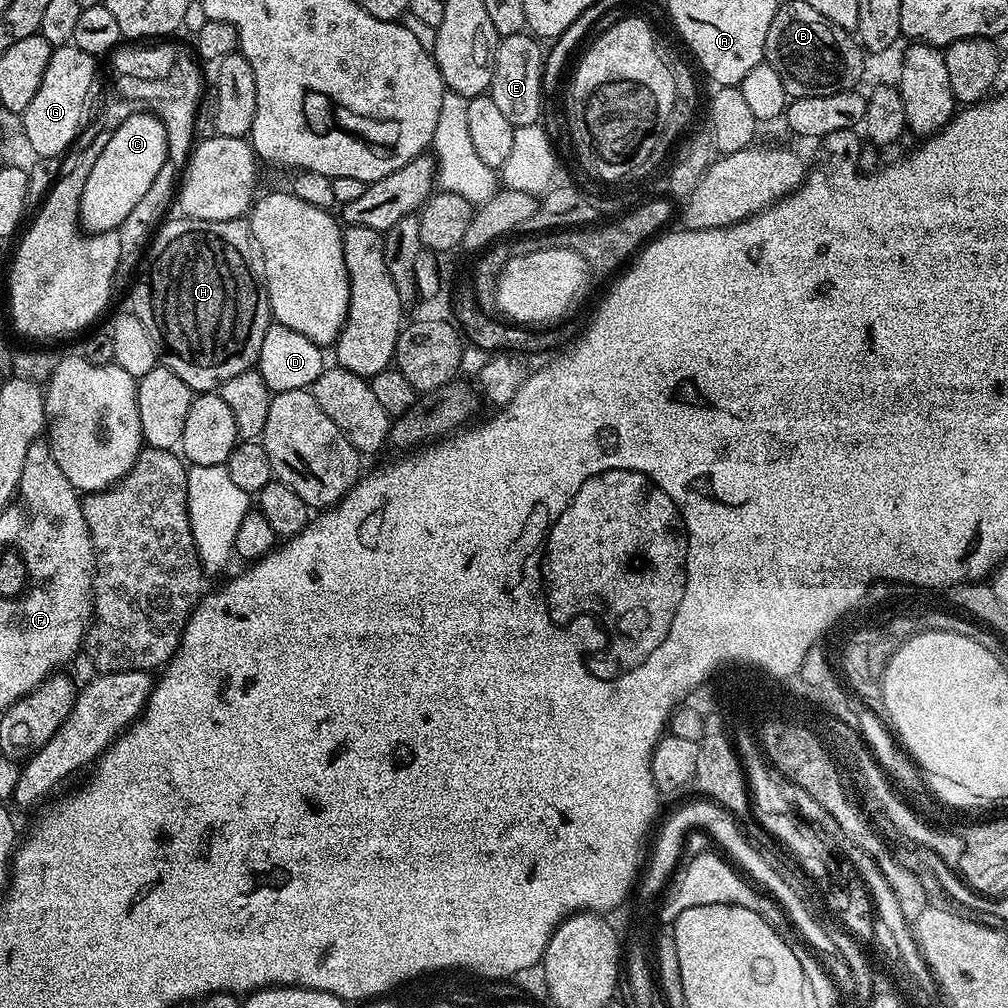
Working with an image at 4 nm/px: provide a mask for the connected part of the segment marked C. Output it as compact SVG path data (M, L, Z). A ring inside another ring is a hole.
M147 110L139 111L133 111L121 125L111 129L106 148L99 155L98 162L91 167L90 176L86 178L80 202L80 226L85 233L98 233L119 228L123 219L130 214L130 210L134 209L153 185L154 178L157 177L163 164L168 162L168 139L162 122Z

